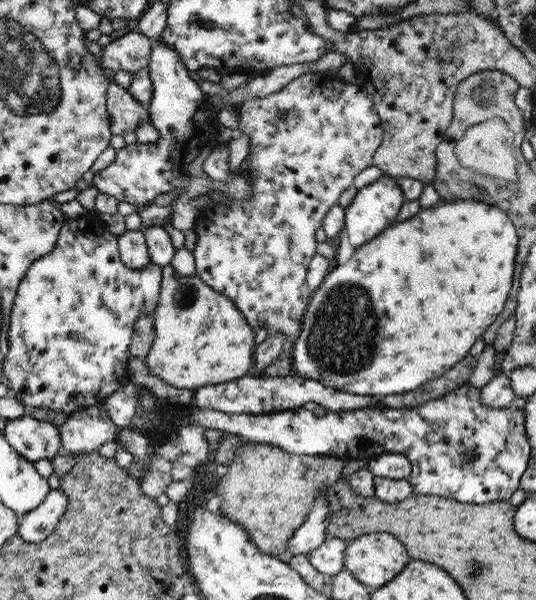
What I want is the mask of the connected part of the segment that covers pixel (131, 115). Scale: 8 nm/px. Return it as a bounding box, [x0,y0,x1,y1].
[88,42,150,135]

